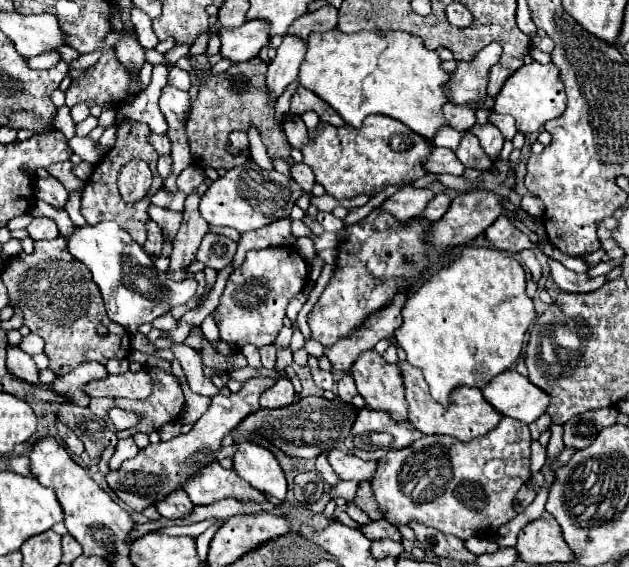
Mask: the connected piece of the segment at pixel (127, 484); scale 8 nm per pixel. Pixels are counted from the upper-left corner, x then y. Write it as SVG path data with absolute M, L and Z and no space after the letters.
M250 378L244 382L242 390L236 394L212 396L210 408L202 414L202 418L192 426L192 430L188 434L180 434L168 442L150 444L148 448L140 450L134 458L124 460L118 470L110 470L106 474L108 486L116 492L116 496L124 504L128 504L136 512L142 512L148 506L164 500L164 496L182 488L188 480L192 480L196 474L200 474L200 470L204 466L208 466L216 460L216 452L222 450L224 436L228 436L230 430L244 420L244 416L248 416L250 412L260 408L258 398L268 386L272 386L272 382L274 382L274 378Z

